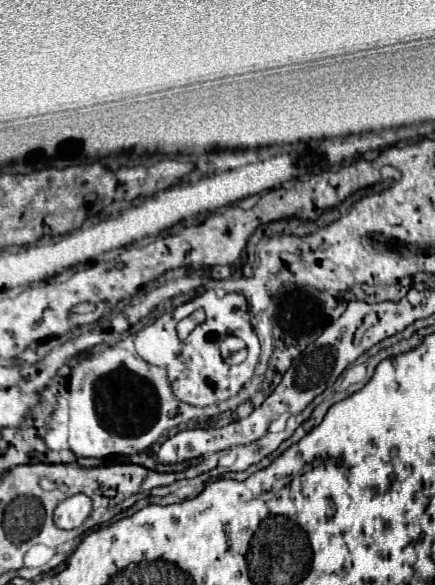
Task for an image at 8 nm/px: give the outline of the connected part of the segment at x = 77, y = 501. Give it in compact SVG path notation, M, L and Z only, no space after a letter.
M73 495L71 499L65 499L55 509L55 525L59 529L75 529L85 523L85 519L91 513L91 499L87 495Z

